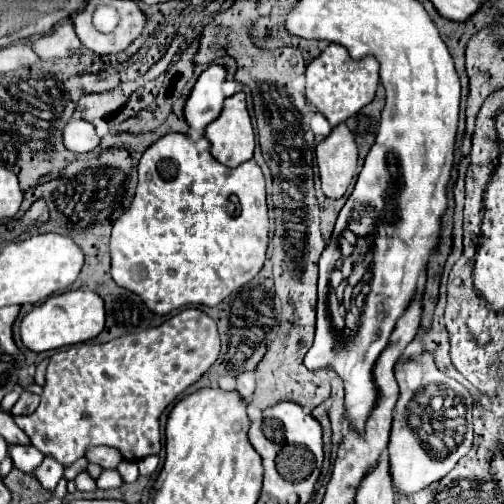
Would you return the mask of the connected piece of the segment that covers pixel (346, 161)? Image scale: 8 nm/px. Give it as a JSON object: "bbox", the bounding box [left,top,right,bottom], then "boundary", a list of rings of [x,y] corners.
{"bbox":[316,124,358,198],"boundary":[[[340,124],[316,146],[316,162],[320,168],[324,196],[342,198],[356,176],[358,148],[346,124]]]}

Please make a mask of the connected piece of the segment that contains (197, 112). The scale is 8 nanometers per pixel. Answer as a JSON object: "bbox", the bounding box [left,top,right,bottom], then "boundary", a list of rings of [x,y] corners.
{"bbox":[184,66,226,128],"boundary":[[[208,66],[196,80],[192,92],[184,102],[184,120],[190,128],[206,128],[222,112],[222,82],[226,78],[224,66]]]}

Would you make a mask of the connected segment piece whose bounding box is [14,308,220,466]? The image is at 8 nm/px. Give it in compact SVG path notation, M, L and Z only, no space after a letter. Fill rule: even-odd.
M198 308L182 310L158 328L120 336L106 344L76 344L50 356L38 410L30 416L16 416L14 420L26 432L32 446L64 466L82 458L92 446L110 446L120 450L124 460L140 462L150 454L160 454L160 414L188 386L202 378L202 374L216 362L218 354L220 336L216 322Z

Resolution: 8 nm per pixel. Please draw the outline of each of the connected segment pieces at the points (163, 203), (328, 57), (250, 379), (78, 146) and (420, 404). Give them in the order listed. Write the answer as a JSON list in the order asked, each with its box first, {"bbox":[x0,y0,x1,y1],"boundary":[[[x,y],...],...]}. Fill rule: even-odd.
[{"bbox":[110,134,268,316],"boundary":[[[166,134],[156,140],[138,164],[138,188],[130,208],[116,220],[110,236],[112,280],[138,294],[142,302],[158,316],[196,304],[218,306],[228,294],[248,284],[264,266],[268,246],[268,208],[266,208],[266,180],[254,160],[238,168],[222,166],[212,154],[210,144],[202,136],[198,142],[184,134]],[[230,194],[236,194],[242,206],[238,218],[232,216]]]},{"bbox":[306,44,378,126],"boundary":[[[330,44],[316,60],[312,60],[306,68],[306,98],[320,110],[332,126],[348,120],[356,112],[360,112],[366,104],[370,104],[376,96],[378,88],[378,60],[374,56],[366,56],[360,60],[352,60],[348,50],[340,44]]]},{"bbox":[236,371,255,400],"boundary":[[[254,371],[242,372],[237,376],[236,390],[245,400],[251,397],[255,390]]]},{"bbox":[64,120,100,152],"boundary":[[[70,120],[64,128],[64,146],[72,152],[90,152],[100,144],[94,126],[86,120]]]},{"bbox":[390,352,472,494],"boundary":[[[432,352],[402,360],[394,368],[400,398],[394,406],[390,430],[390,470],[400,494],[414,494],[444,478],[456,462],[472,448],[472,396],[470,392],[440,372]]]}]

